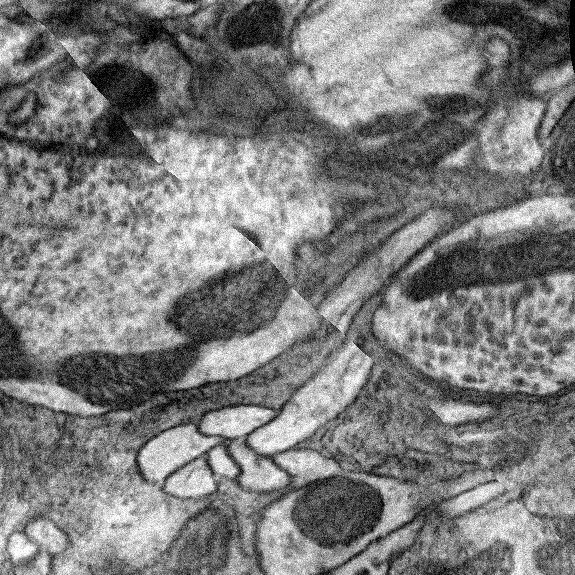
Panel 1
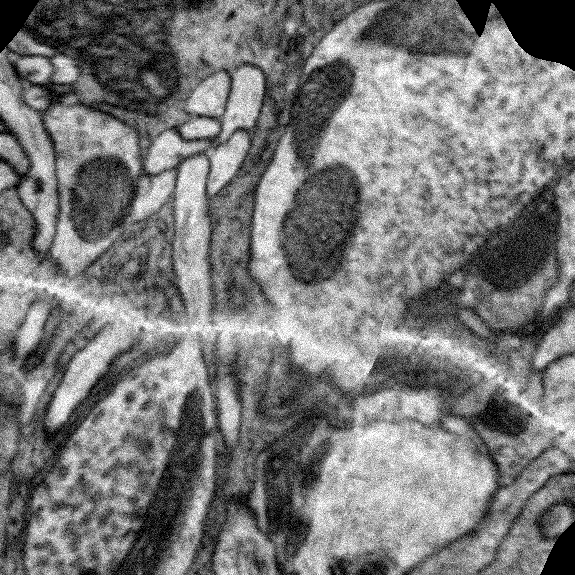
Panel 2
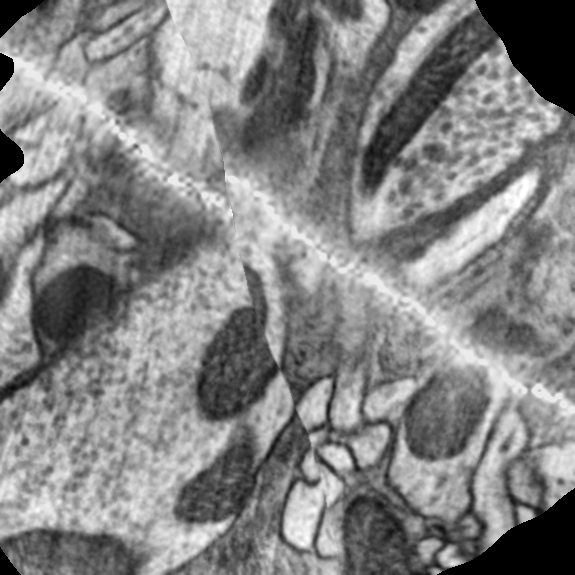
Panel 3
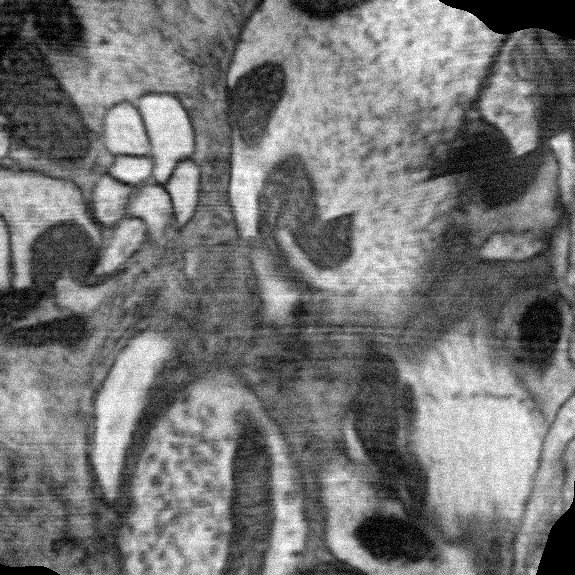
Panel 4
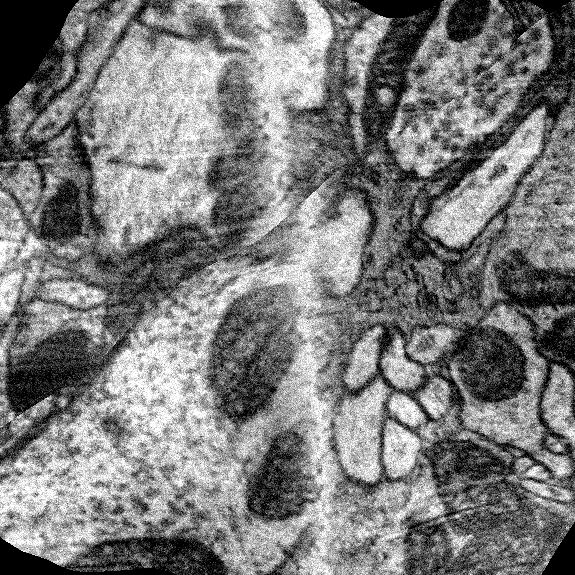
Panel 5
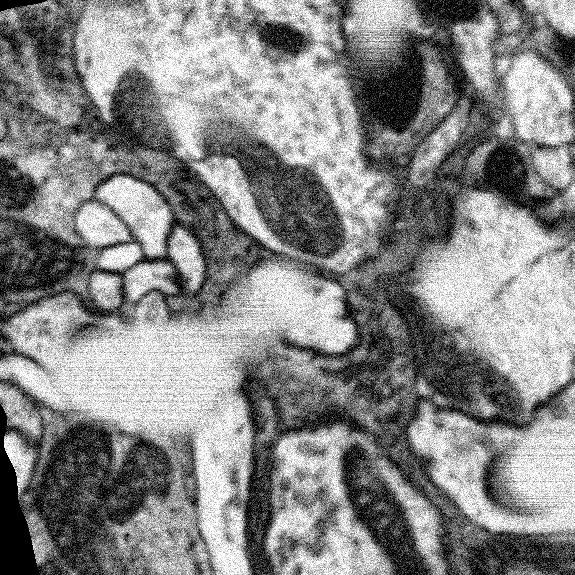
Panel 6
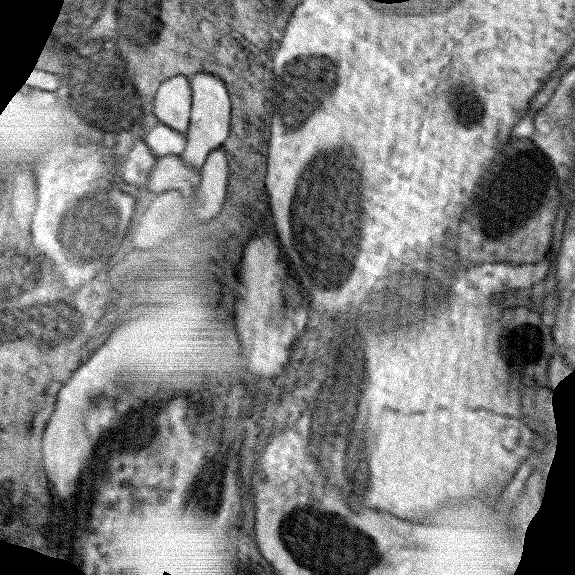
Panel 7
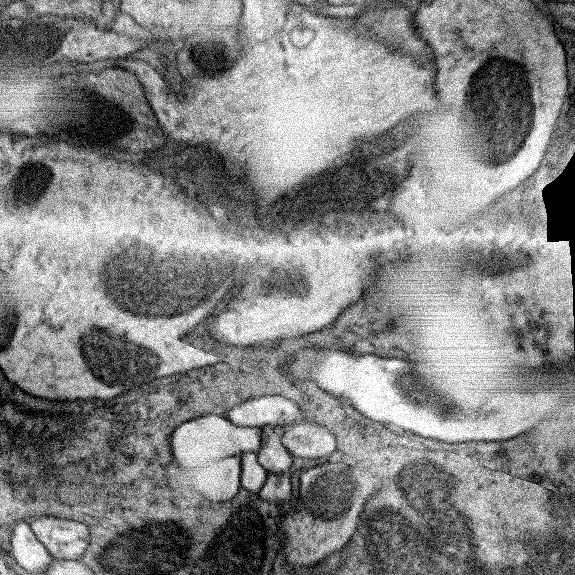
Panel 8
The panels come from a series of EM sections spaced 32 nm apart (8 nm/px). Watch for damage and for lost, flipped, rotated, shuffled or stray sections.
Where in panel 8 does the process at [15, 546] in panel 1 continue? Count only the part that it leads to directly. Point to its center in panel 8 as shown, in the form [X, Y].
[31, 554]

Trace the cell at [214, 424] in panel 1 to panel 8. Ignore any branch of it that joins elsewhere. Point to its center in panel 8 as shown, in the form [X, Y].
[279, 412]

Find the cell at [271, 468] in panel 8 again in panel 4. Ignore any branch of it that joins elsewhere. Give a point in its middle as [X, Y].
[148, 202]

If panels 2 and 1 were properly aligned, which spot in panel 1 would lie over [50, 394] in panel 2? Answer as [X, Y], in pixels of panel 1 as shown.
[479, 425]

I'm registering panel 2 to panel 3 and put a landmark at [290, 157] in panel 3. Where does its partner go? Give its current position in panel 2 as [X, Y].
[272, 406]

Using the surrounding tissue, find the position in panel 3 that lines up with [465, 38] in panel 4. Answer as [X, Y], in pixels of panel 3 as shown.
[7, 435]

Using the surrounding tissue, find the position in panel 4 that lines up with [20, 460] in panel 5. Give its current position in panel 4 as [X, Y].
[487, 40]

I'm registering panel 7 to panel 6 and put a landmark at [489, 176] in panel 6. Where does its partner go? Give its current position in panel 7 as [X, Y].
[512, 337]

